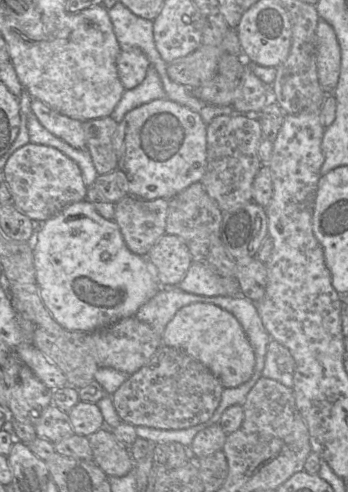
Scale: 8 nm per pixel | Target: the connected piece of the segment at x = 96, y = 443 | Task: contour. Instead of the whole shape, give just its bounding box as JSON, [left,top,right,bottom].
[87,428,134,476]

